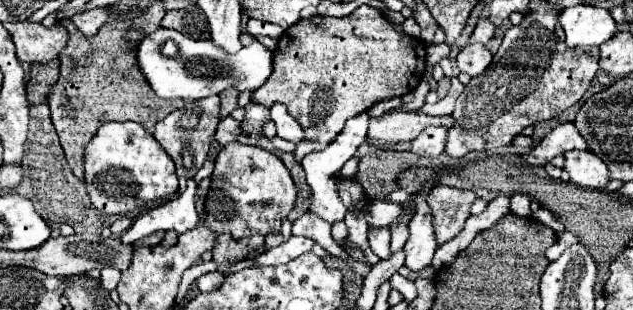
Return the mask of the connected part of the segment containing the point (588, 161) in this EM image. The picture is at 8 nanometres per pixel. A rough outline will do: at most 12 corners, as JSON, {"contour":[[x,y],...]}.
{"contour":[[589,151],[565,153],[565,171],[579,187],[603,189],[607,165]]}

